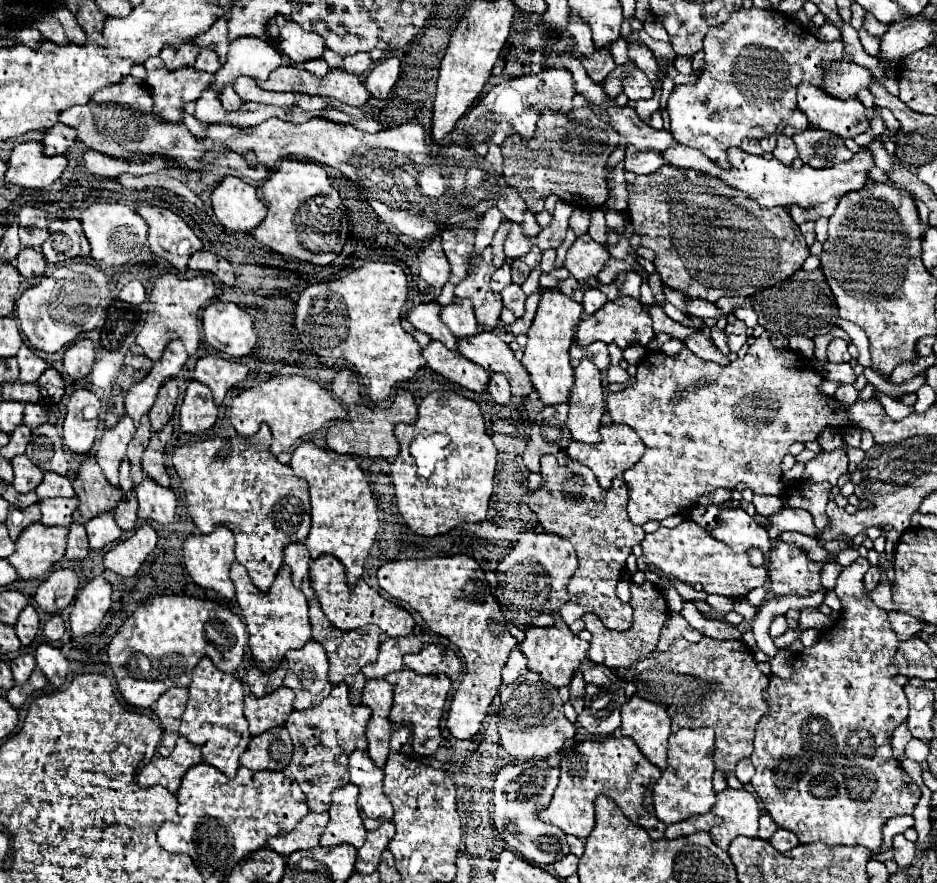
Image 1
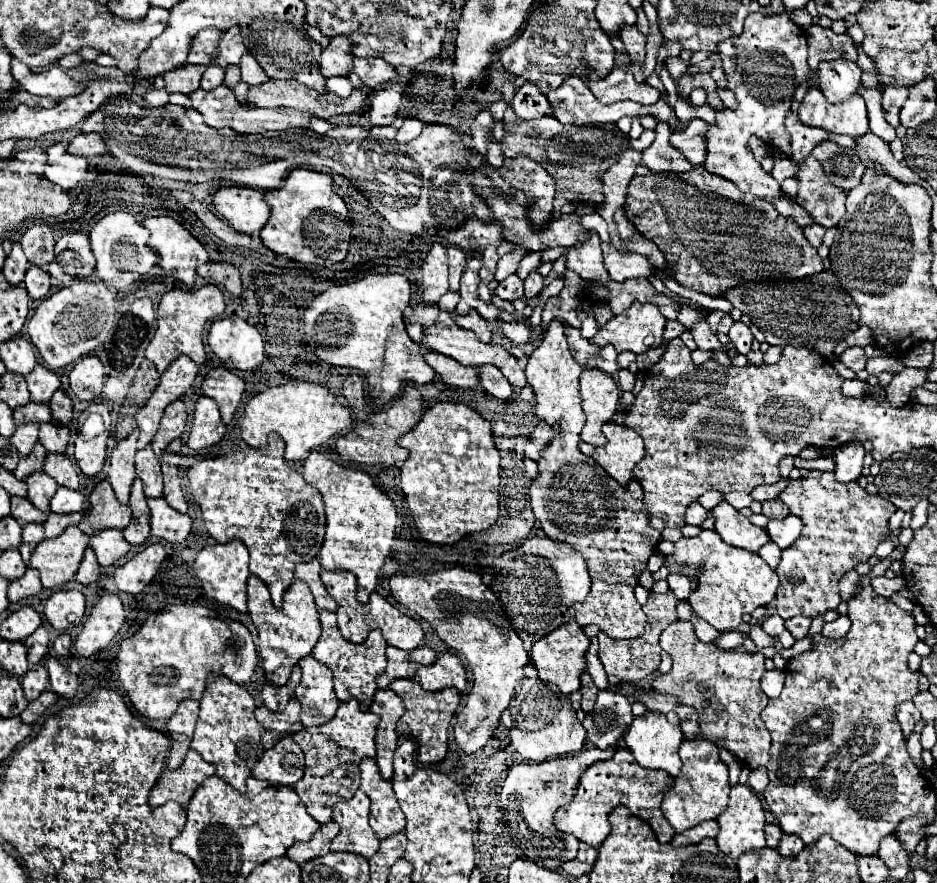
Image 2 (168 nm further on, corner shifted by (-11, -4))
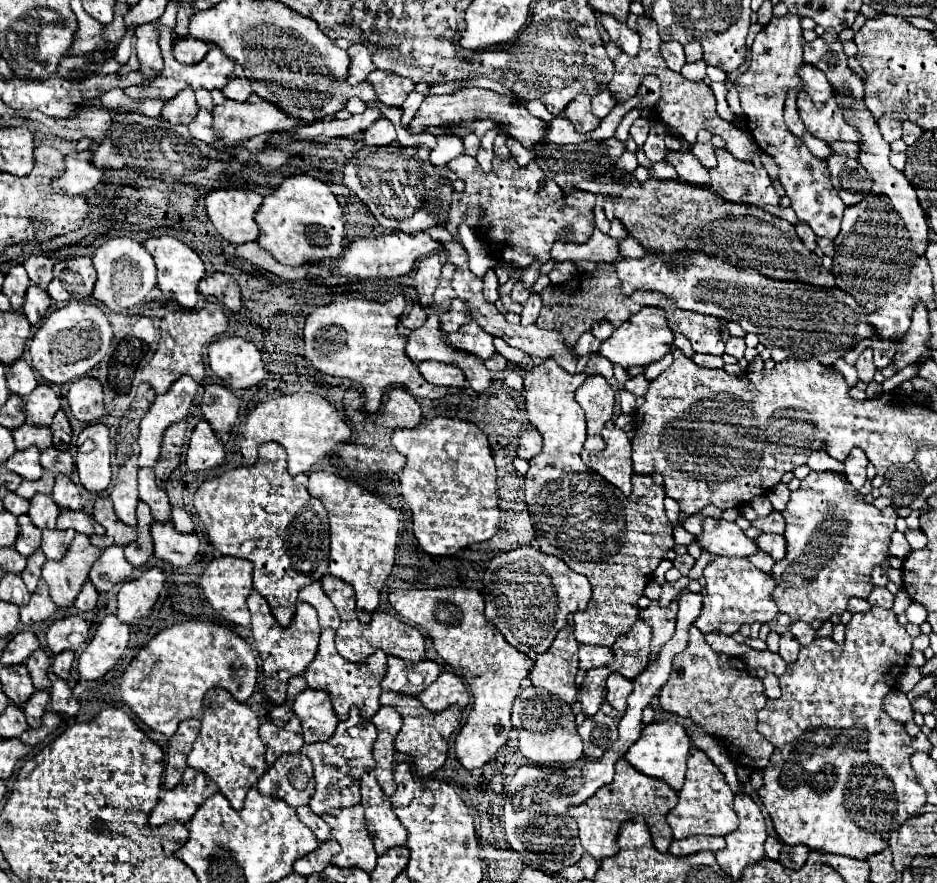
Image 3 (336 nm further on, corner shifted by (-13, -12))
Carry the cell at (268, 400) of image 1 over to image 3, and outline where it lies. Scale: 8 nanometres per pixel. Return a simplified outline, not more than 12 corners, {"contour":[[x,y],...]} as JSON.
{"contour":[[316,393],[264,401],[246,419],[246,463],[276,441],[288,473],[310,471],[352,437]]}

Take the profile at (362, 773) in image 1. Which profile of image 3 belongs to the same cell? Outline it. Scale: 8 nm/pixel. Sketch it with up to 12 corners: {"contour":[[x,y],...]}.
{"contour":[[372,769],[360,779],[366,827],[384,855],[404,845],[408,831]]}

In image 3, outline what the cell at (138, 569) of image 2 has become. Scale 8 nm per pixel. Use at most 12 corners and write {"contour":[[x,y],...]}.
{"contour":[[146,569],[118,591],[118,619],[134,625],[156,603],[164,573]]}

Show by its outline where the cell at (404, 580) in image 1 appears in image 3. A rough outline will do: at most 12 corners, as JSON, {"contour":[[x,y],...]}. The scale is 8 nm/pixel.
{"contour":[[476,589],[392,591],[470,685],[456,757],[482,767],[508,741],[532,659],[484,617]]}

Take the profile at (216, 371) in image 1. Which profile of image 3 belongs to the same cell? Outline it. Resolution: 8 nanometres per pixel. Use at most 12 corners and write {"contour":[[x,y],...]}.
{"contour":[[206,385],[202,415],[224,443],[238,419],[232,391]]}

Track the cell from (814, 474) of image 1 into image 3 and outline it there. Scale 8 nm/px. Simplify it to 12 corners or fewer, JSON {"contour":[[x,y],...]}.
{"contour":[[860,447],[844,459],[844,473],[854,489],[866,483],[868,457]]}

